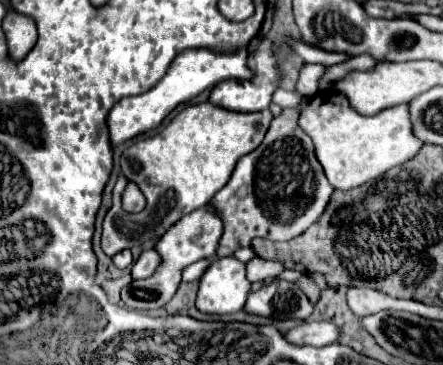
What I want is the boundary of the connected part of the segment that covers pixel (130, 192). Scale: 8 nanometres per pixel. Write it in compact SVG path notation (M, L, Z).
M130 182L122 194L122 204L124 204L124 210L128 212L142 212L146 208L146 198L140 192L140 188Z

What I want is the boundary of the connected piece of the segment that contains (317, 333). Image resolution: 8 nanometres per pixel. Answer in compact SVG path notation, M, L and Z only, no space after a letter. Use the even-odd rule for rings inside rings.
M302 322L288 330L284 338L298 346L328 346L338 340L338 328L332 322Z

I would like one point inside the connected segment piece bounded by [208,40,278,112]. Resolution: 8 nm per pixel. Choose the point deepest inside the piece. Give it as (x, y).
(253, 95)

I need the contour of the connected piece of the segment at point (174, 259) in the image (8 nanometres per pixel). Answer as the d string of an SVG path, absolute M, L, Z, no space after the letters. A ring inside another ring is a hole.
M202 206L200 210L180 218L180 222L170 226L168 232L156 244L156 252L162 258L156 272L146 280L134 280L126 288L122 288L122 300L126 302L126 306L138 310L154 310L170 302L170 298L178 290L178 284L182 282L182 270L202 258L214 258L220 236L222 236L222 222L210 206Z

